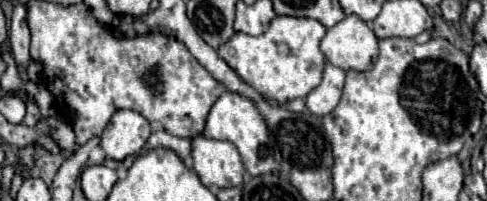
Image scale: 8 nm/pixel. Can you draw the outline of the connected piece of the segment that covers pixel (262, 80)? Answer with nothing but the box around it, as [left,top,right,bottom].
[218,16,326,102]

